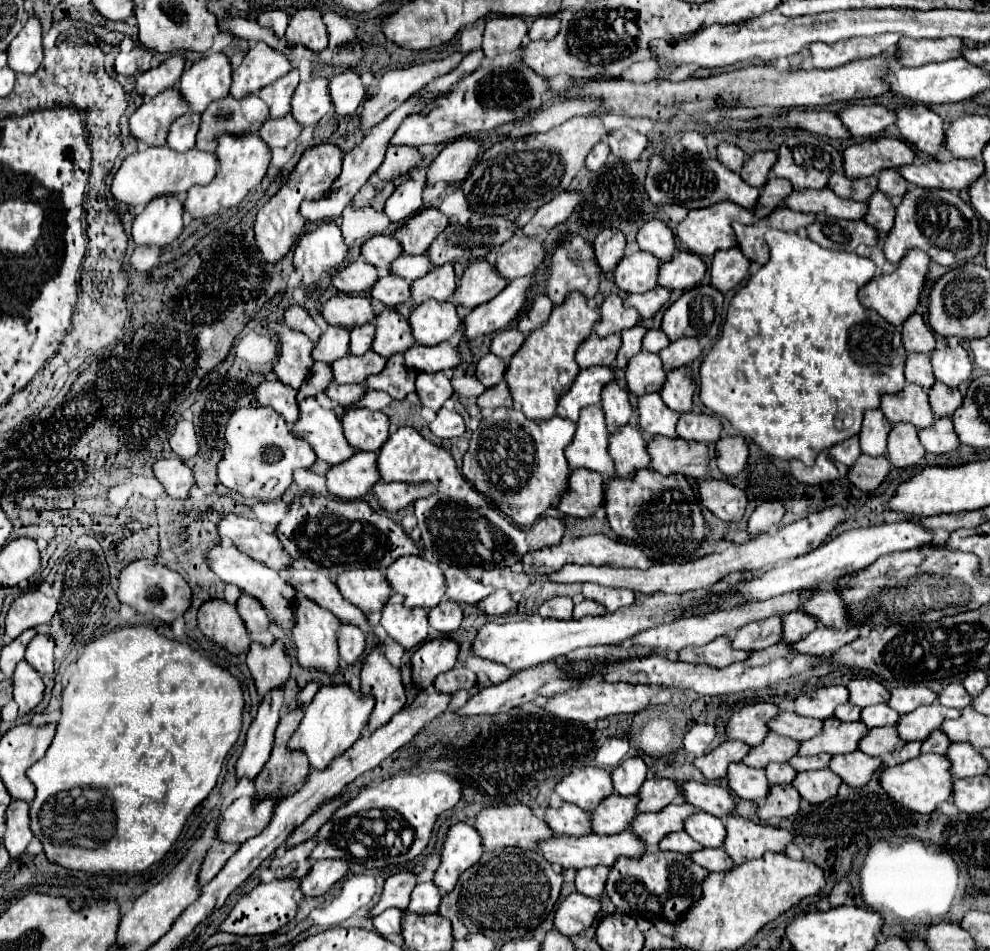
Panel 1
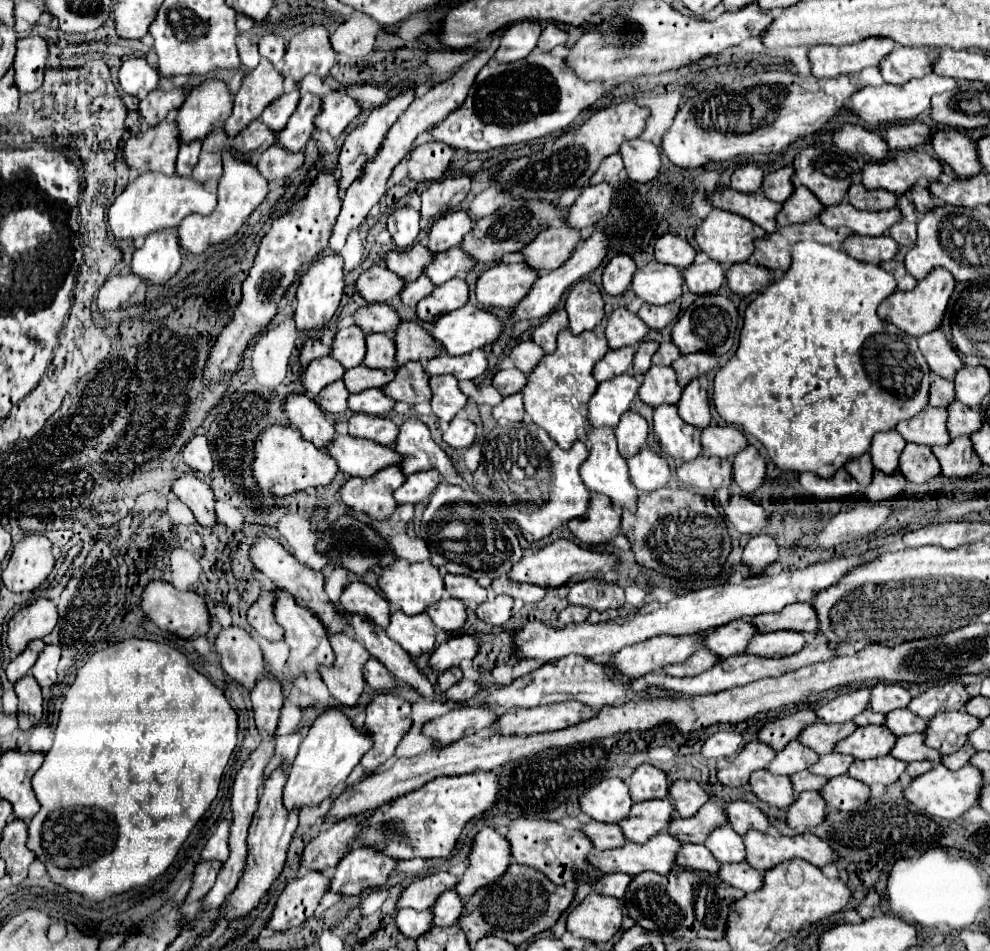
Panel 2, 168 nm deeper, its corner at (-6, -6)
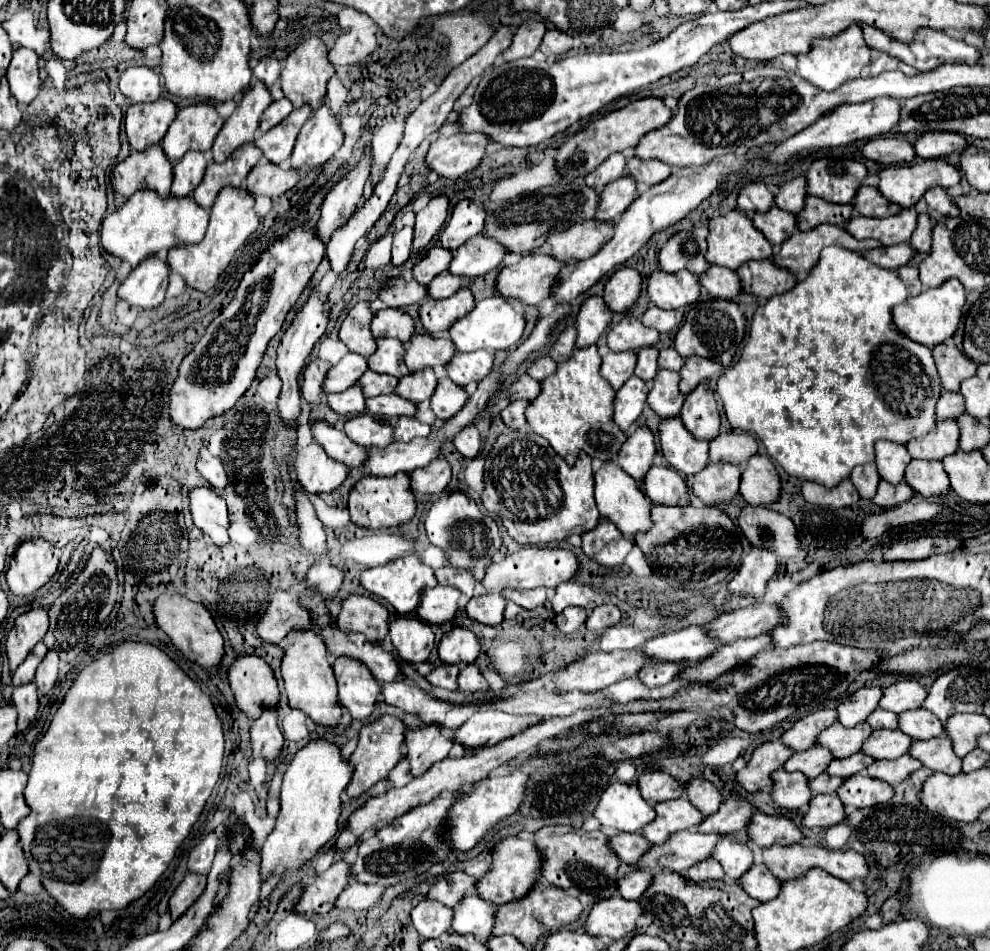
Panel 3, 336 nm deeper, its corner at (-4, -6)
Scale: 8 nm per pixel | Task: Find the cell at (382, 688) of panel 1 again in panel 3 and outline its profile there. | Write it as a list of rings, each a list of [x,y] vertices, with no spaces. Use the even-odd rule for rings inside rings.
[[[382,716],[378,722],[366,724],[360,730],[360,740],[358,740],[358,748],[350,758],[350,766],[352,766],[352,780],[346,788],[346,794],[350,798],[360,798],[362,794],[366,794],[376,782],[386,780],[388,772],[400,762],[402,758],[402,740],[404,740],[404,732],[406,726],[394,718],[394,716]]]

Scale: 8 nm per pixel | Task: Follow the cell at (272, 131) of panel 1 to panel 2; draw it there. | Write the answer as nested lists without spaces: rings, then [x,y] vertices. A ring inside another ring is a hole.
[[[274,144],[266,152],[260,154],[258,170],[262,172],[262,176],[266,180],[276,180],[276,178],[290,176],[302,164],[304,164],[304,154],[302,152],[288,152],[280,144]]]

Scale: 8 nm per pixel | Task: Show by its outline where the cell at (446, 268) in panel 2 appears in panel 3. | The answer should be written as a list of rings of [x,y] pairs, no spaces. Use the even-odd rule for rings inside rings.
[[[478,234],[454,252],[454,260],[450,262],[448,270],[452,274],[464,274],[464,276],[476,278],[498,268],[506,254],[508,250],[500,242],[484,234]]]

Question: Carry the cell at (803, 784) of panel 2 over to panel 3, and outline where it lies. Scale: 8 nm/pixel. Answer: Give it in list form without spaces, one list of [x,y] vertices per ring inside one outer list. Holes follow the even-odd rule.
[[[822,774],[814,780],[810,780],[810,788],[814,794],[834,794],[842,784],[844,784],[844,778],[830,776],[830,774]]]

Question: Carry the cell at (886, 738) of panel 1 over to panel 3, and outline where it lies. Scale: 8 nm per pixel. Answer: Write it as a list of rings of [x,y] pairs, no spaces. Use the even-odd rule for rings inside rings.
[[[948,736],[916,740],[910,748],[910,754],[930,770],[938,770],[950,776],[962,774],[962,760],[954,754],[952,742]]]

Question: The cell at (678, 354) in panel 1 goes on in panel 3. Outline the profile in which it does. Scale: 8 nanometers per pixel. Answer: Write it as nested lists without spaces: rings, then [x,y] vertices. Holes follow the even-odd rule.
[[[700,356],[686,358],[686,364],[684,364],[682,372],[680,372],[680,376],[682,376],[680,390],[682,390],[682,394],[690,394],[700,382],[704,382],[704,380],[708,380],[712,376],[718,376],[722,370],[724,370],[724,366],[718,364],[718,362],[704,360]]]

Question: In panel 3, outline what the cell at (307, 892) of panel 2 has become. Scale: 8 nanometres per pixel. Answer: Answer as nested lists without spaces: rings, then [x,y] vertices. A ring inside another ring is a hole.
[[[344,860],[334,862],[326,872],[316,876],[314,884],[304,888],[296,908],[300,912],[314,910],[320,914],[334,910],[334,902],[340,896],[340,892],[348,886],[348,880],[350,880],[350,864]]]

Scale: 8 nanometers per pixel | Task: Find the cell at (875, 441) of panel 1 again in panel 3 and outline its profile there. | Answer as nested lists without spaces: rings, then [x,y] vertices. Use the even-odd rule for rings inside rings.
[[[880,440],[876,444],[876,468],[882,480],[890,484],[904,482],[904,468],[910,464],[910,454],[902,444],[890,444]]]

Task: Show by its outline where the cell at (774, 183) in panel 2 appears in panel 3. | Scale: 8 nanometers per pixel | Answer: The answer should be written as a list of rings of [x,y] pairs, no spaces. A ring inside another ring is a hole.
[[[798,176],[792,182],[786,182],[784,186],[780,186],[780,192],[774,198],[774,202],[782,210],[792,212],[792,214],[798,214],[804,208],[806,196],[808,196],[808,192],[806,192],[806,178],[804,176]]]

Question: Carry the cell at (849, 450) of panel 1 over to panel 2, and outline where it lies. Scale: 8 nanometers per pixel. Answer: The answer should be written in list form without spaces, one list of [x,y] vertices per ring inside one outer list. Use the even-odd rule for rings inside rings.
[[[862,454],[862,456],[856,456],[852,460],[846,462],[844,466],[862,486],[868,484],[868,480],[872,480],[872,472],[874,472],[874,466],[872,466],[872,460],[870,460],[870,454]]]

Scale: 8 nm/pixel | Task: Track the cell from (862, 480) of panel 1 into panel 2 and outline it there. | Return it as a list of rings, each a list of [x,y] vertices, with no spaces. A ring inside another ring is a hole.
[[[874,470],[872,482],[864,488],[864,496],[870,502],[892,500],[892,498],[896,498],[896,496],[900,496],[904,492],[904,486],[906,486],[906,480],[904,480],[904,476],[898,470],[892,472],[892,474]]]

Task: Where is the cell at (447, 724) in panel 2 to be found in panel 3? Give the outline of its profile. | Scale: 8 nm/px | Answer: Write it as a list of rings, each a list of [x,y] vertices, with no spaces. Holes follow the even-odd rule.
[[[412,728],[404,736],[404,756],[410,764],[410,774],[414,778],[422,776],[438,760],[444,760],[450,752],[450,738],[442,734],[442,728]]]

